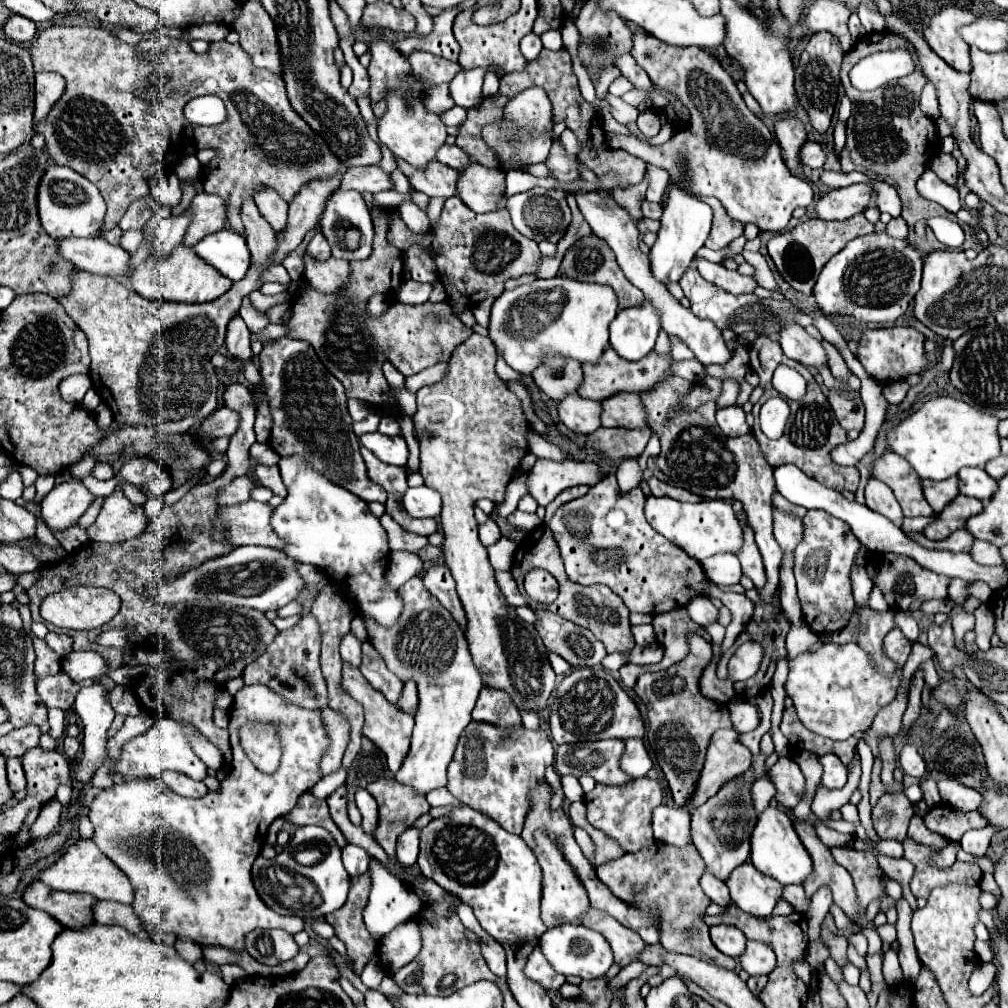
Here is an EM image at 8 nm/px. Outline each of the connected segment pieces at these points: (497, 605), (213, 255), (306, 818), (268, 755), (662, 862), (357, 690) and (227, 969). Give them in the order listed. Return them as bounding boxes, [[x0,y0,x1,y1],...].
[[412,333,556,711],[194,229,250,281],[286,791,348,847],[240,727,280,773],[596,843,736,971],[342,665,414,773],[220,965,246,985]]

